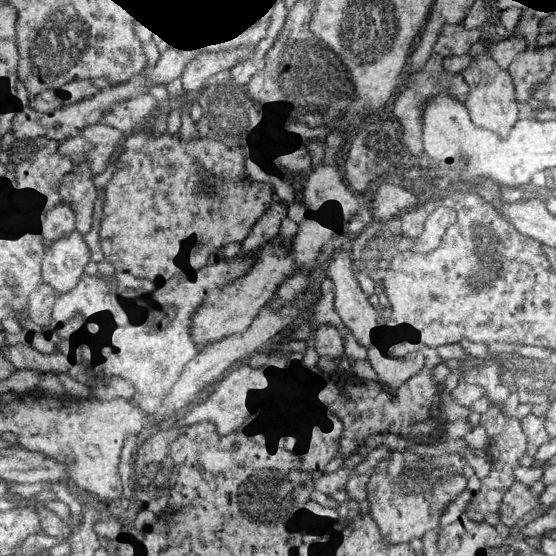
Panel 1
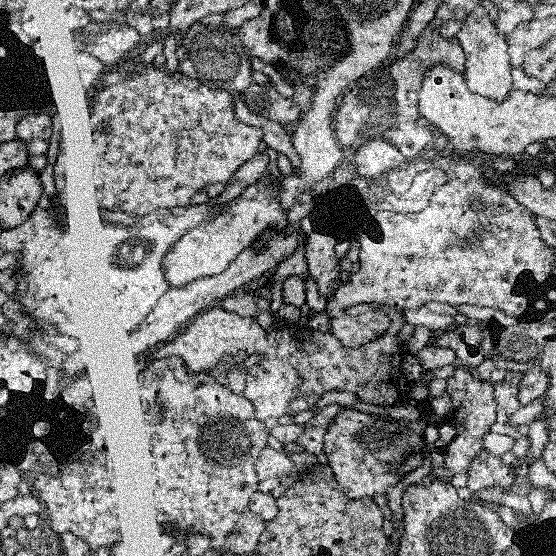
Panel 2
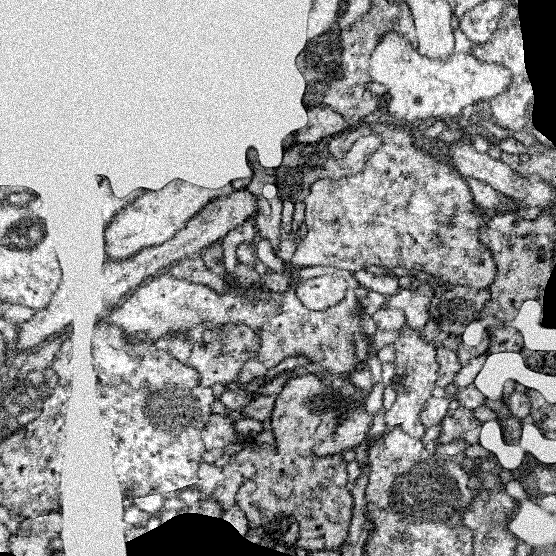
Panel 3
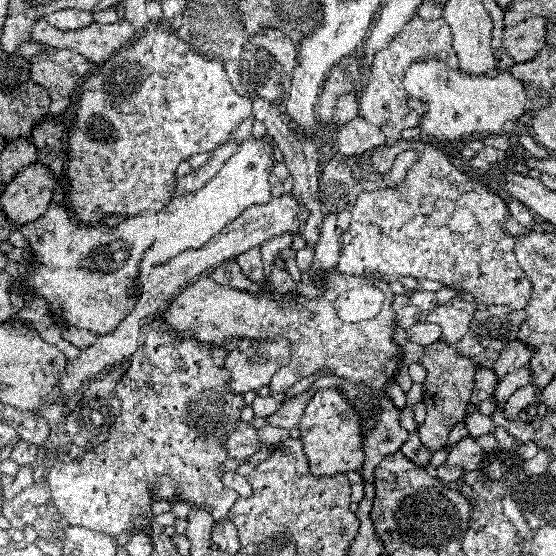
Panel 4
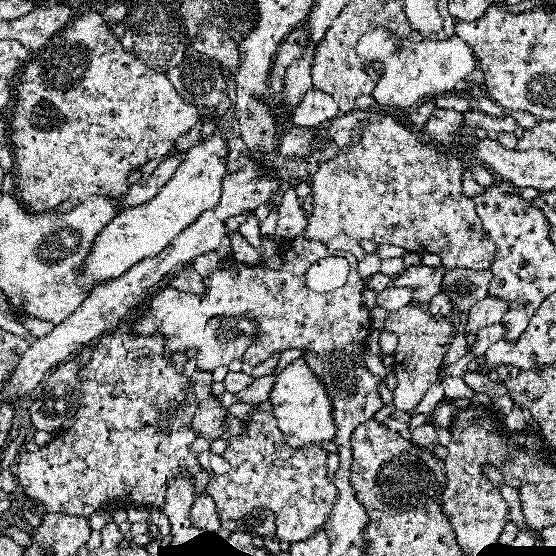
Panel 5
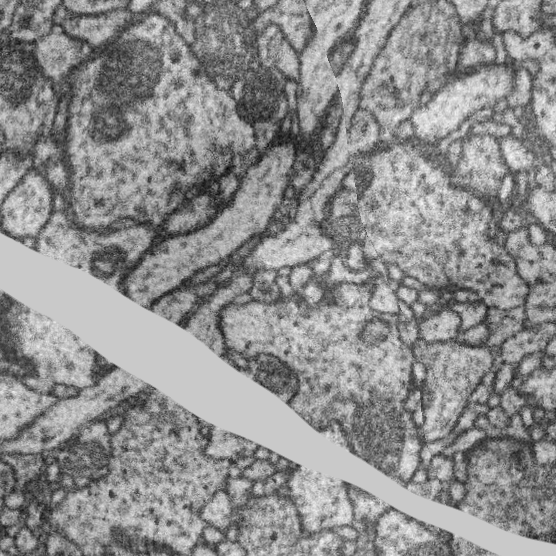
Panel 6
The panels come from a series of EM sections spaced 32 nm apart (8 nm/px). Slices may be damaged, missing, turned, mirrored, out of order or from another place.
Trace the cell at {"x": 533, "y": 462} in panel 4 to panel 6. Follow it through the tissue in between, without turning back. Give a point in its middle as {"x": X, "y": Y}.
{"x": 546, "y": 452}

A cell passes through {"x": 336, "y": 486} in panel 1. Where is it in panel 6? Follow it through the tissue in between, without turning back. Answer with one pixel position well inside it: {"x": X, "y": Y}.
{"x": 261, "y": 469}

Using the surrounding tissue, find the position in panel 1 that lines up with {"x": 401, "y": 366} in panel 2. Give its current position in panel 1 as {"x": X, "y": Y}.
{"x": 440, "y": 404}

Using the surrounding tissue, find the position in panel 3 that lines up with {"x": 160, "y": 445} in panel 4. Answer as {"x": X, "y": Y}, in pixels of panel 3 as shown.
{"x": 129, "y": 442}

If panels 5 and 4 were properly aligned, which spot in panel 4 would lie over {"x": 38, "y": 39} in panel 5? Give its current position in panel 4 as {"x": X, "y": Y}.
{"x": 97, "y": 52}

